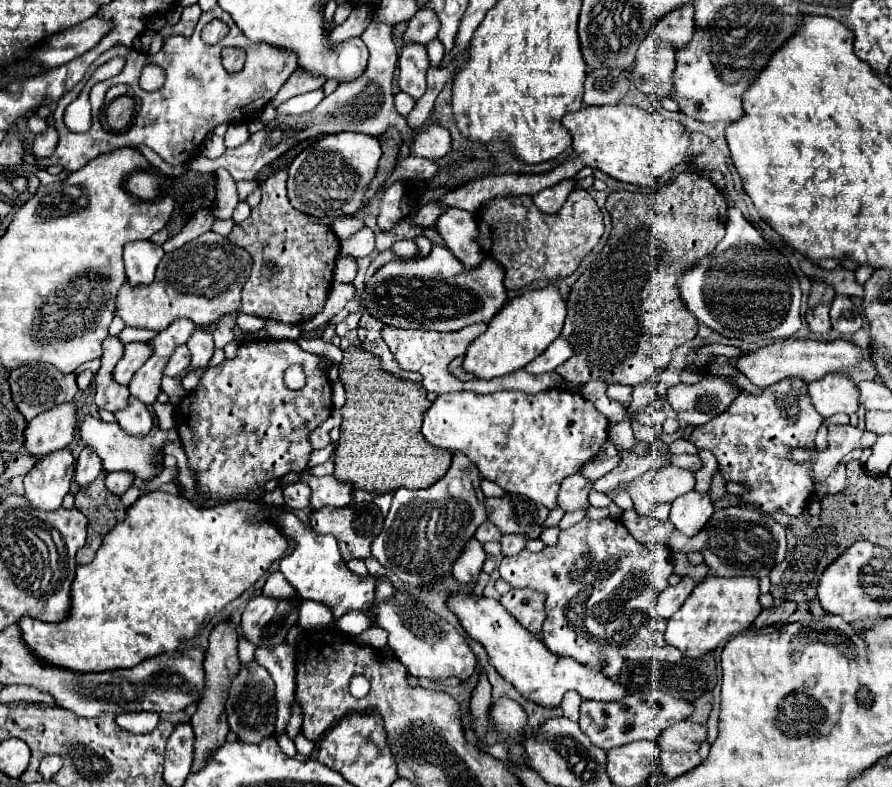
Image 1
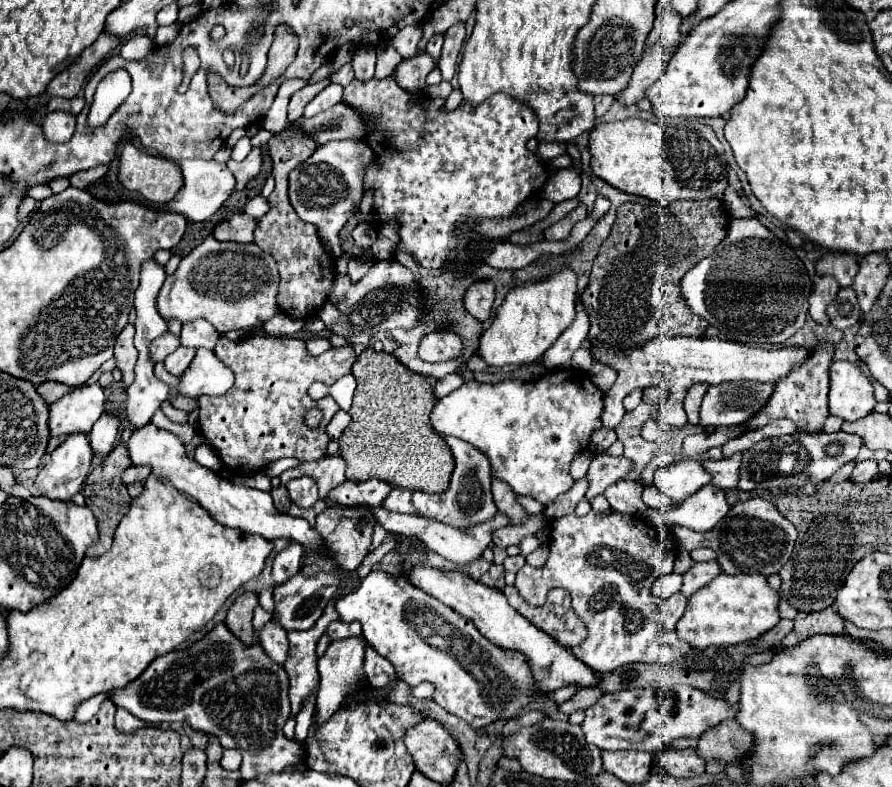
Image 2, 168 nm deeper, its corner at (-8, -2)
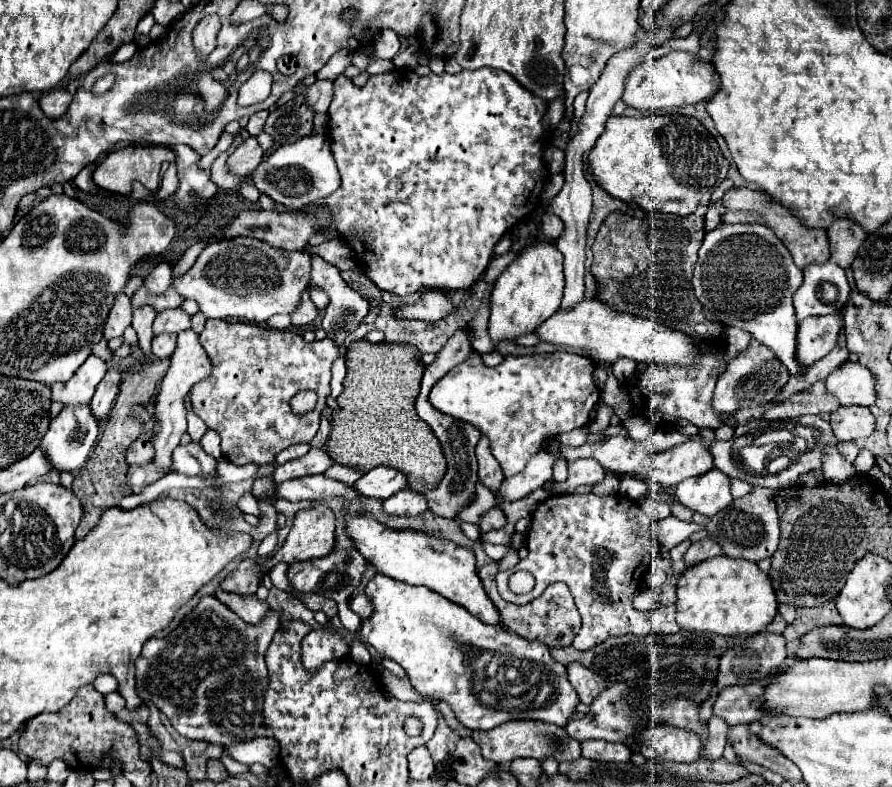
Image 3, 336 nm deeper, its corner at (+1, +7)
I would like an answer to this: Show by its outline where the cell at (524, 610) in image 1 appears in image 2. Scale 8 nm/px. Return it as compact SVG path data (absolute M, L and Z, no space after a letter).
M506 585L502 593L522 617L526 617L534 627L538 627L552 639L556 639L562 647L572 649L586 639L586 625L580 617L576 617L570 593L566 593L564 589L552 589L548 593L546 605L542 607L530 607L528 603L524 603L516 587Z

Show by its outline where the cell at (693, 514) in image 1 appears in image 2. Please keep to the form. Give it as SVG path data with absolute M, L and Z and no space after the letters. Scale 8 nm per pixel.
M710 483L692 493L680 507L668 511L666 517L670 523L704 533L710 531L728 513L728 509L726 493Z

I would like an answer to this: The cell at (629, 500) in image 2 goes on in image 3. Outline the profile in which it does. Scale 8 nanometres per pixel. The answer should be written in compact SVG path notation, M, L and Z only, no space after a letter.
M577 458L569 462L569 478L564 482L554 482L554 494L572 494L581 484L599 484L605 478L605 470L591 458Z

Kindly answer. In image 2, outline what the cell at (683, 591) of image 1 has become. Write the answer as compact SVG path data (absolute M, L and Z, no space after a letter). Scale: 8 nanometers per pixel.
M704 561L704 563L694 563L686 573L684 573L684 583L682 583L682 595L690 597L694 595L700 587L710 583L716 575L720 575L722 569L718 561Z

